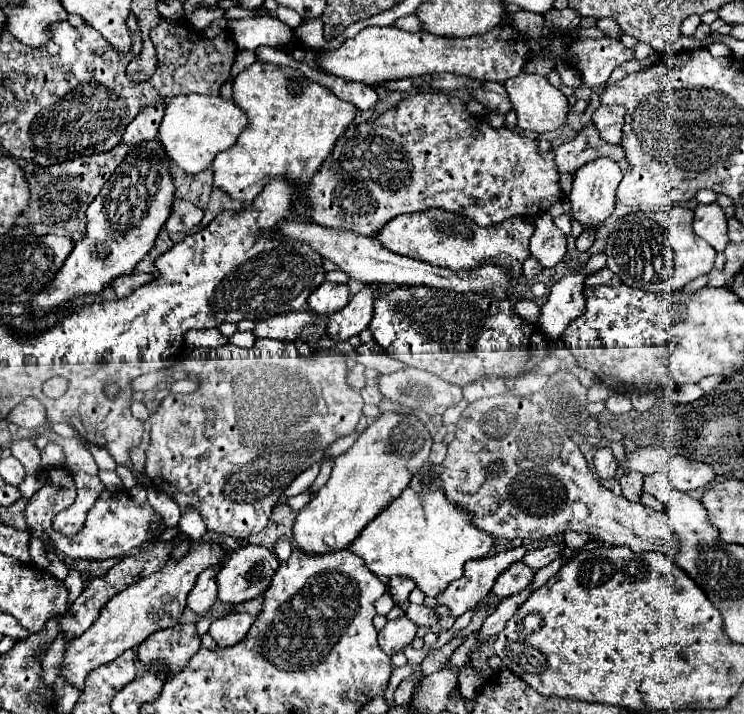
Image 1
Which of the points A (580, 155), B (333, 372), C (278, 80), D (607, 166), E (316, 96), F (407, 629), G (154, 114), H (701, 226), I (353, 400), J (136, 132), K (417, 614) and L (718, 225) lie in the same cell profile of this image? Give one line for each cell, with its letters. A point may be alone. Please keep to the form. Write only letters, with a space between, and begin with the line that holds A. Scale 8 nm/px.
A
B I
C E
D
F
G J
H L
K

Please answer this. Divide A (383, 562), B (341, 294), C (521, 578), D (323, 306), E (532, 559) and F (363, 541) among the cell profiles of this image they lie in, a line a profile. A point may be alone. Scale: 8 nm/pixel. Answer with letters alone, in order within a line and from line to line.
A F
B D
C
E

